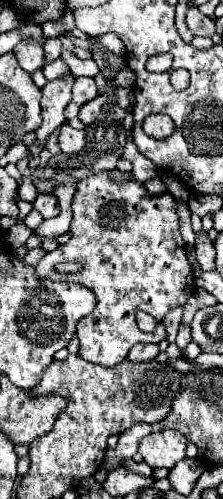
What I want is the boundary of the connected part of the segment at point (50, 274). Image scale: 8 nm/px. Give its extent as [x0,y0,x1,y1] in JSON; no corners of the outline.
[35,171,195,367]

